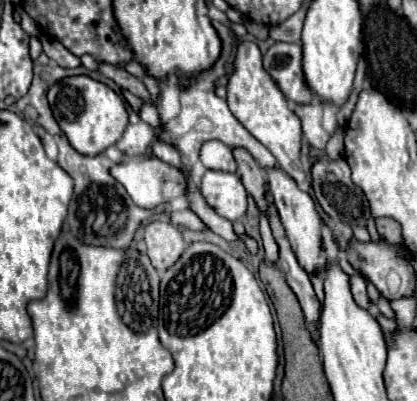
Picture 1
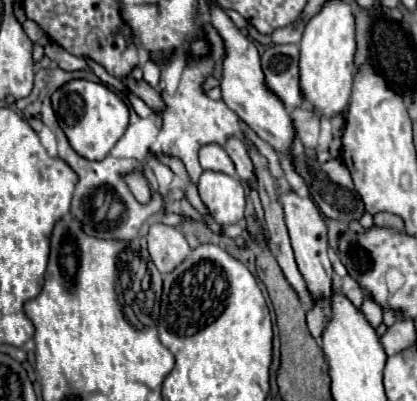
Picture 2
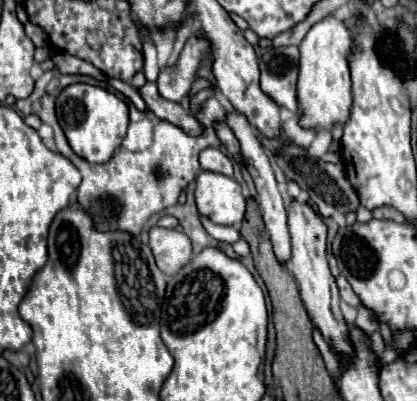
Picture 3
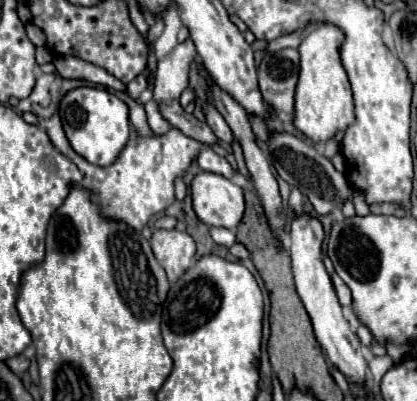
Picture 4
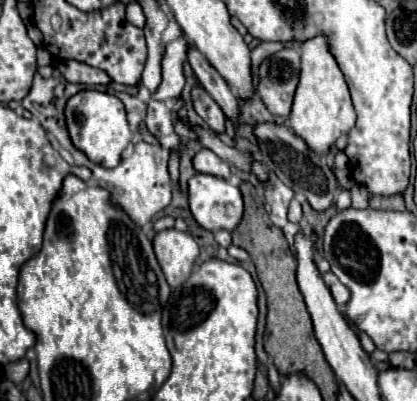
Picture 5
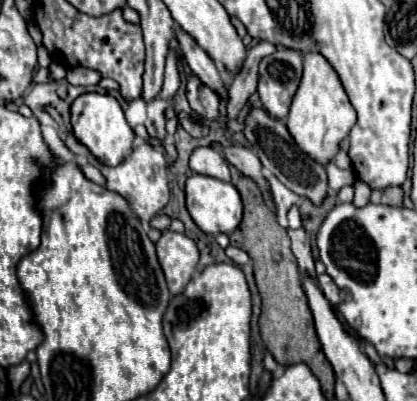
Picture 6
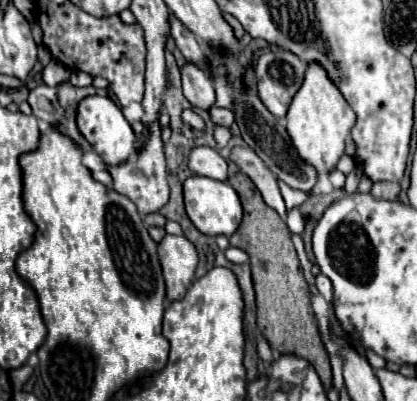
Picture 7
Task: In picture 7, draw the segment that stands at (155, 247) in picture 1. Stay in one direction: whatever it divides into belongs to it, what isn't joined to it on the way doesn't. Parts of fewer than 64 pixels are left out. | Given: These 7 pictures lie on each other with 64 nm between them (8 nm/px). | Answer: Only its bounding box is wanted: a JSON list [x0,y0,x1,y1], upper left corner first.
[158,234,198,302]

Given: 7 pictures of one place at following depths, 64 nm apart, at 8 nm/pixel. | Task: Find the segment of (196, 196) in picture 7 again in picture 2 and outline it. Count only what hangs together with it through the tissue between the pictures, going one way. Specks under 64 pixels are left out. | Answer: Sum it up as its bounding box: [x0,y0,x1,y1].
[198,170,246,224]

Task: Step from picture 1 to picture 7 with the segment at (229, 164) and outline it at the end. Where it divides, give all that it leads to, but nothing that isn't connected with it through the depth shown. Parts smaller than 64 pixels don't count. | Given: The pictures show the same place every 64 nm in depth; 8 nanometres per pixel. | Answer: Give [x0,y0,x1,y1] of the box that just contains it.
[188,148,228,182]

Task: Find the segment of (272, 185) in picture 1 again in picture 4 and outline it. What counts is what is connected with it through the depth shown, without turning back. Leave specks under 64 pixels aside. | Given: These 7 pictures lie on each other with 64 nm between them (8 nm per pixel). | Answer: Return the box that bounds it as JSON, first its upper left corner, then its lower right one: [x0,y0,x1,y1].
[290,212,366,382]

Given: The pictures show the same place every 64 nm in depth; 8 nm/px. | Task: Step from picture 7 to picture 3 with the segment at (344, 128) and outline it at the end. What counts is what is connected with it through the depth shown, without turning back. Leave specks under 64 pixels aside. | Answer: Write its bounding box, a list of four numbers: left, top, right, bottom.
[298,16,352,128]

